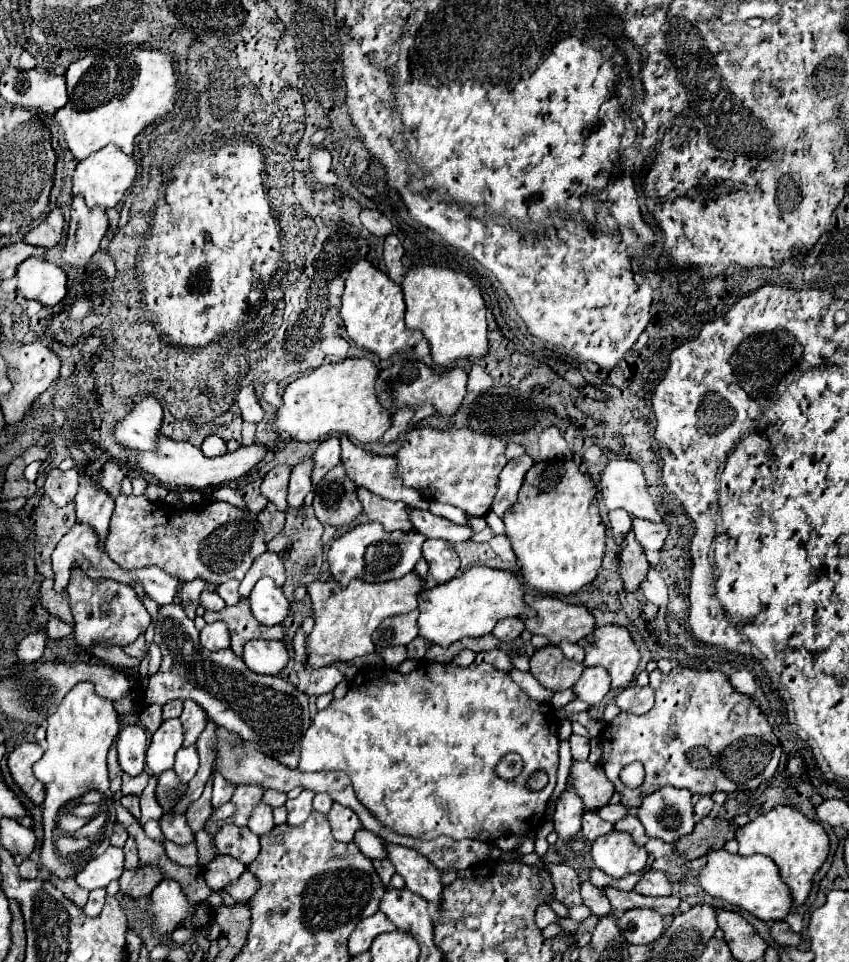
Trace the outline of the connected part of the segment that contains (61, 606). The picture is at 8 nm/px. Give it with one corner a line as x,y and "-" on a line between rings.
45,578
43,580
39,594
41,594
41,604
49,610
49,614
59,616
67,624
73,624
73,616
71,616
71,608
69,608
69,602
67,602
67,594
65,592
55,592
53,578

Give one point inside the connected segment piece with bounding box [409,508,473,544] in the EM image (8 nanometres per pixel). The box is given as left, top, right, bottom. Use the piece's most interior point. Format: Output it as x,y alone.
431,526

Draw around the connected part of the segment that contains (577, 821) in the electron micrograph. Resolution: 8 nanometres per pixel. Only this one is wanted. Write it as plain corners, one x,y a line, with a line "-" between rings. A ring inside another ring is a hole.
567,782
565,792
559,794
555,816
553,816
555,832
559,834
559,838
563,838
565,842
571,842
573,838
577,838
581,832
583,814
585,814
583,800
581,800
581,796
577,796
577,792
573,792
571,782

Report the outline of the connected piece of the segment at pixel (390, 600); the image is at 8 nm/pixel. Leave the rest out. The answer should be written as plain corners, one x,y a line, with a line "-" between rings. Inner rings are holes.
409,572
407,576
399,580
389,582
363,582
363,580
351,580
347,588
341,588
335,580
329,582
311,582
307,586
307,592
311,594
313,608
315,608
315,628
307,636
307,650
309,660
305,664
307,670
329,666
335,660
351,662
357,656
365,656
375,652
373,646
373,632
379,628
379,624
385,618
405,614
417,608
417,596
427,588
427,580
417,576
415,572

